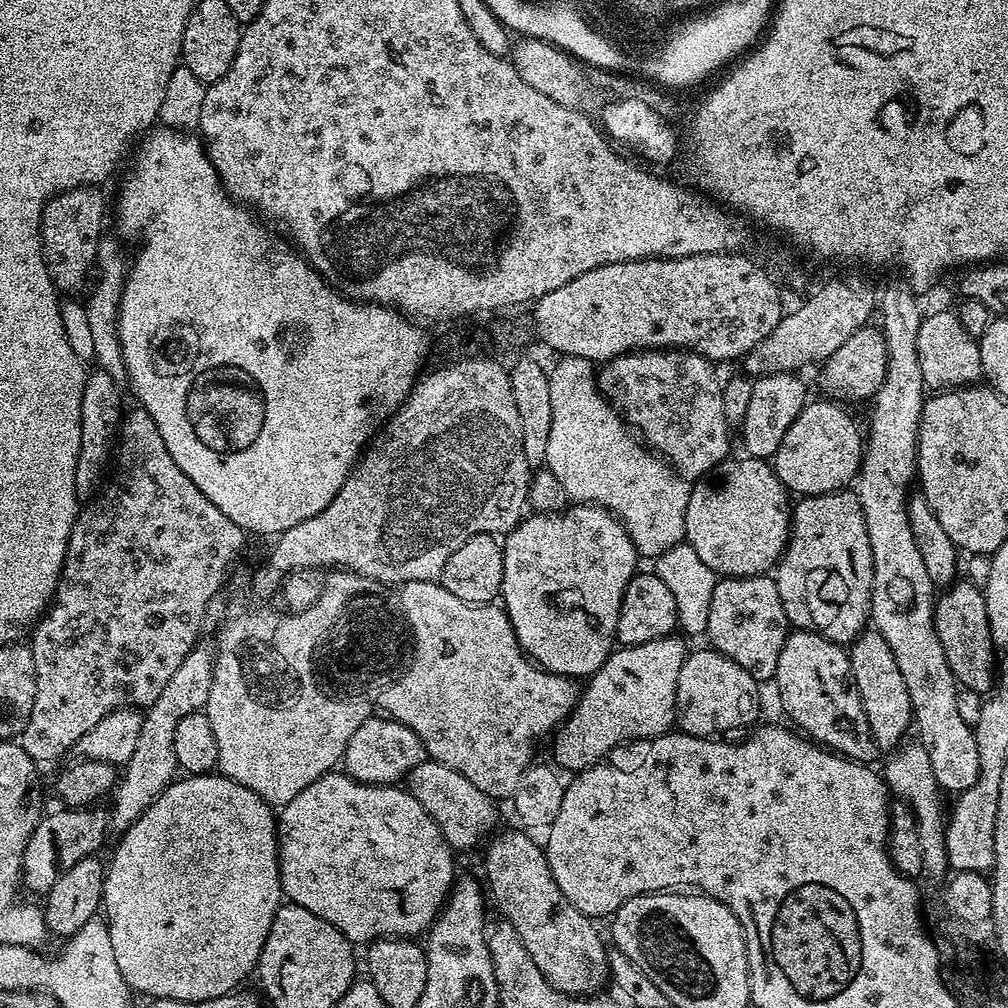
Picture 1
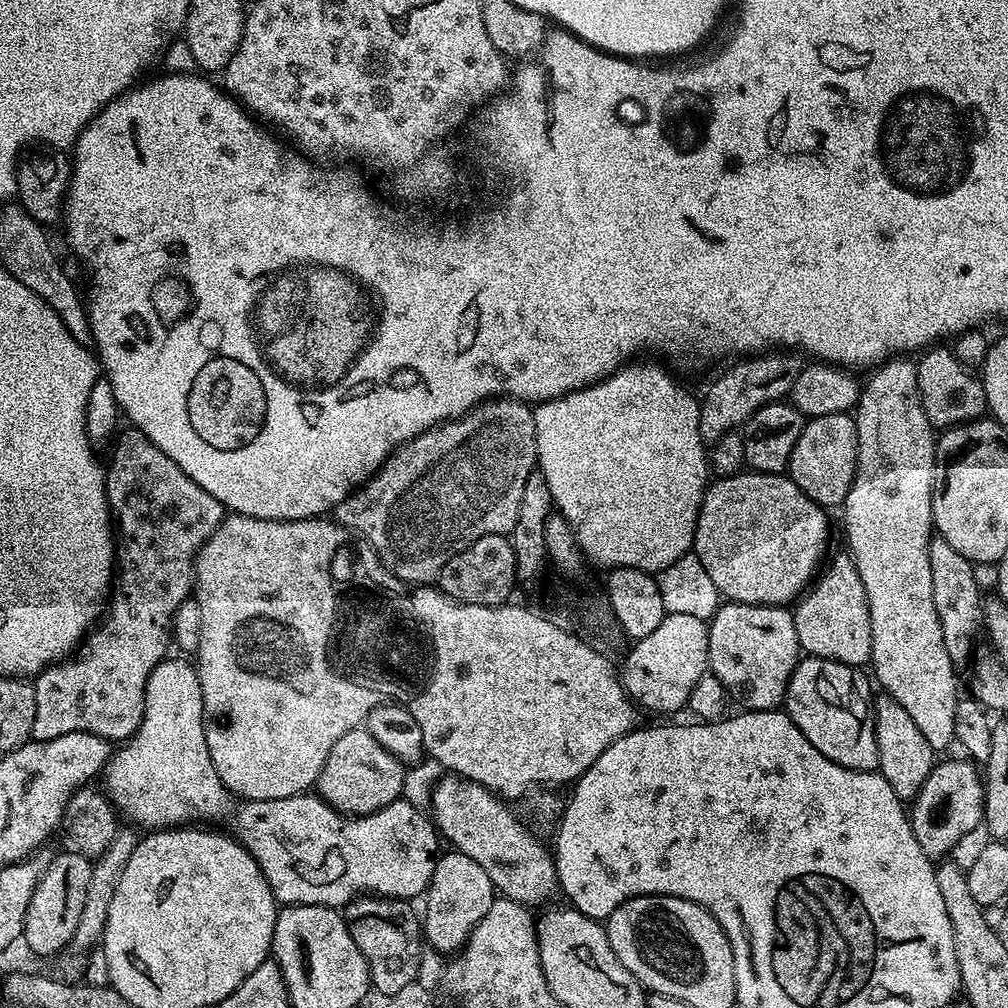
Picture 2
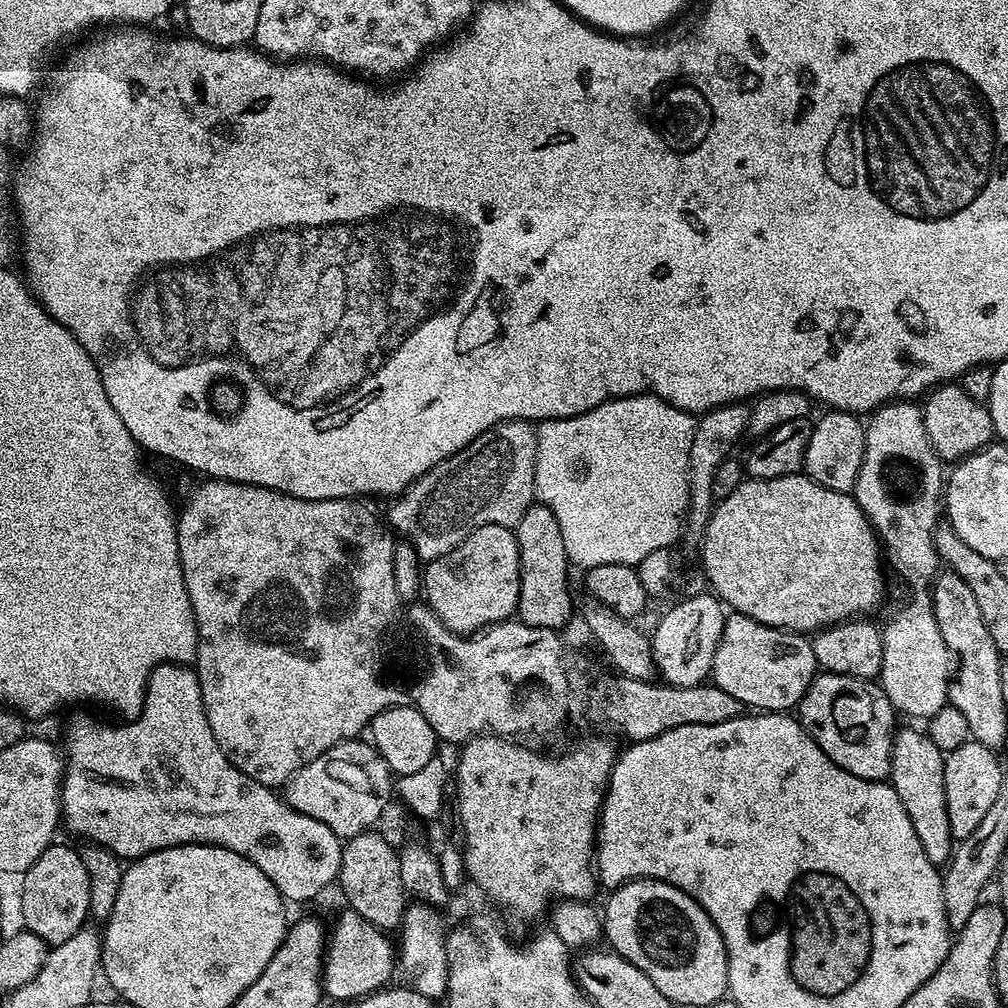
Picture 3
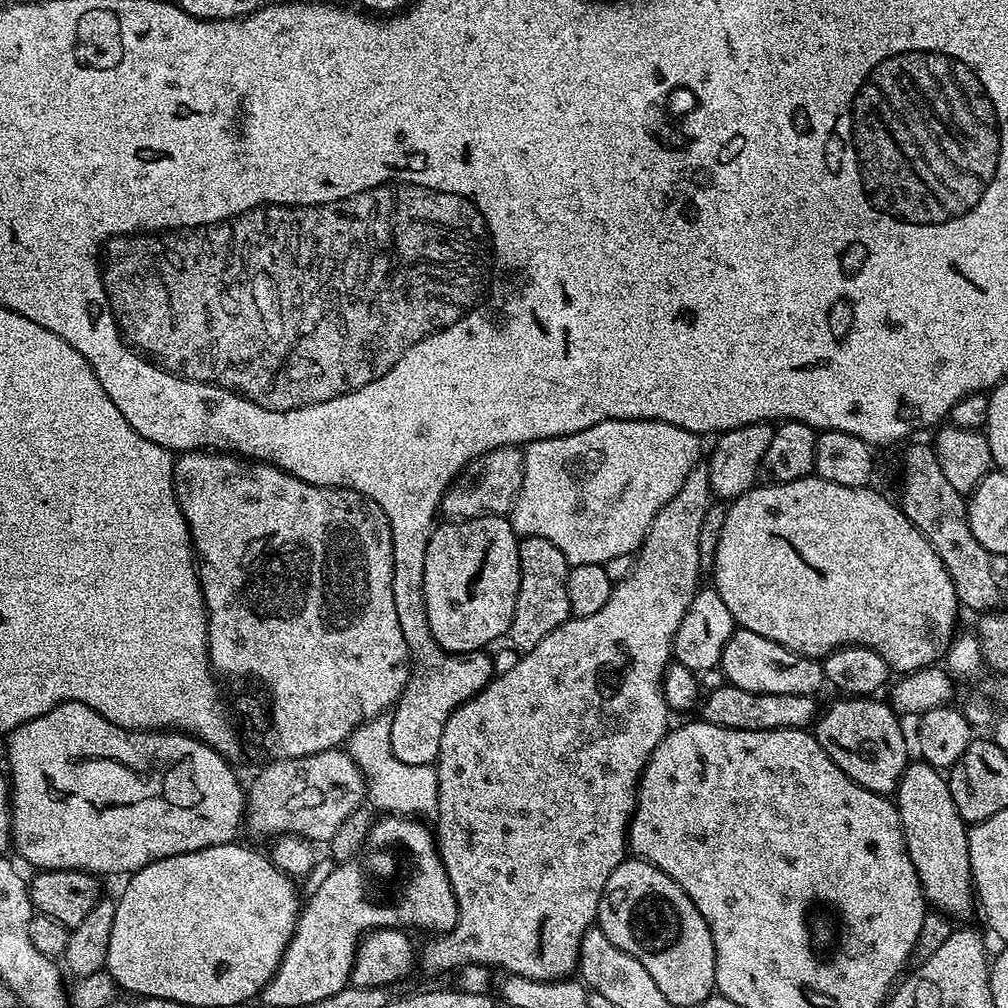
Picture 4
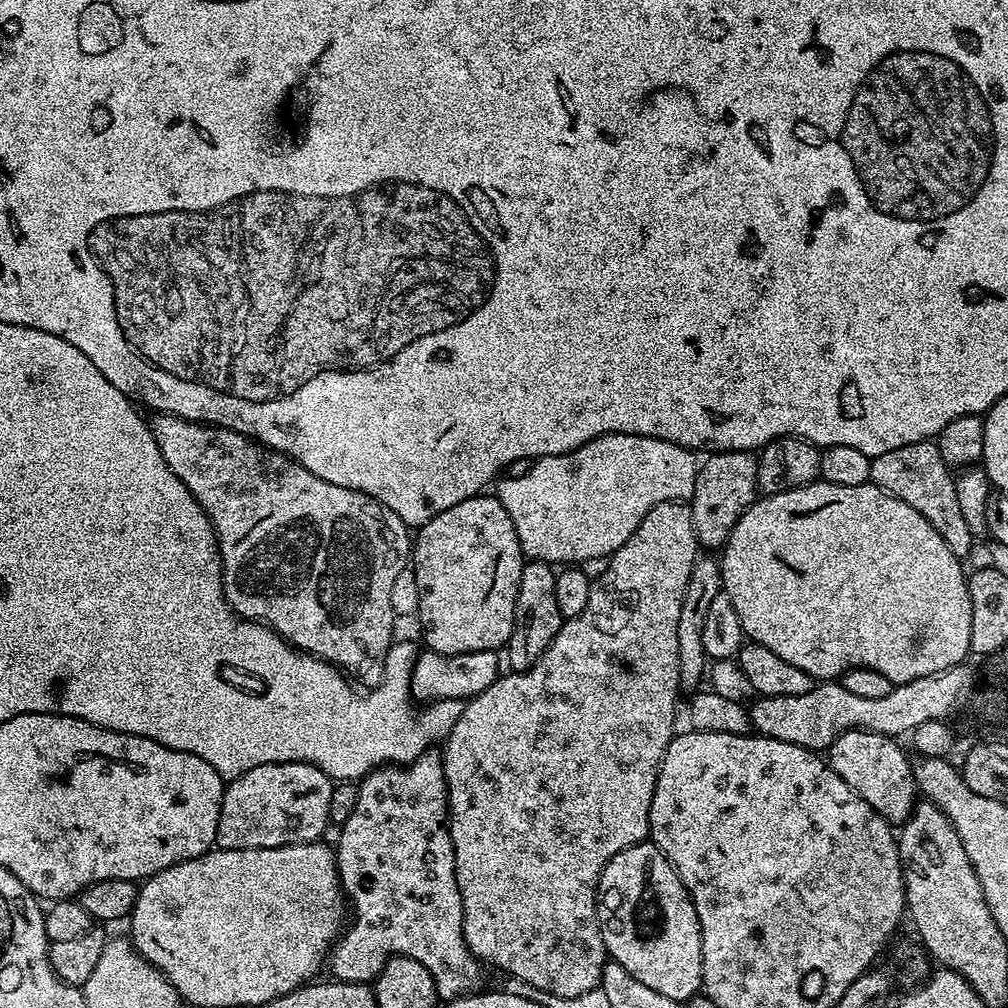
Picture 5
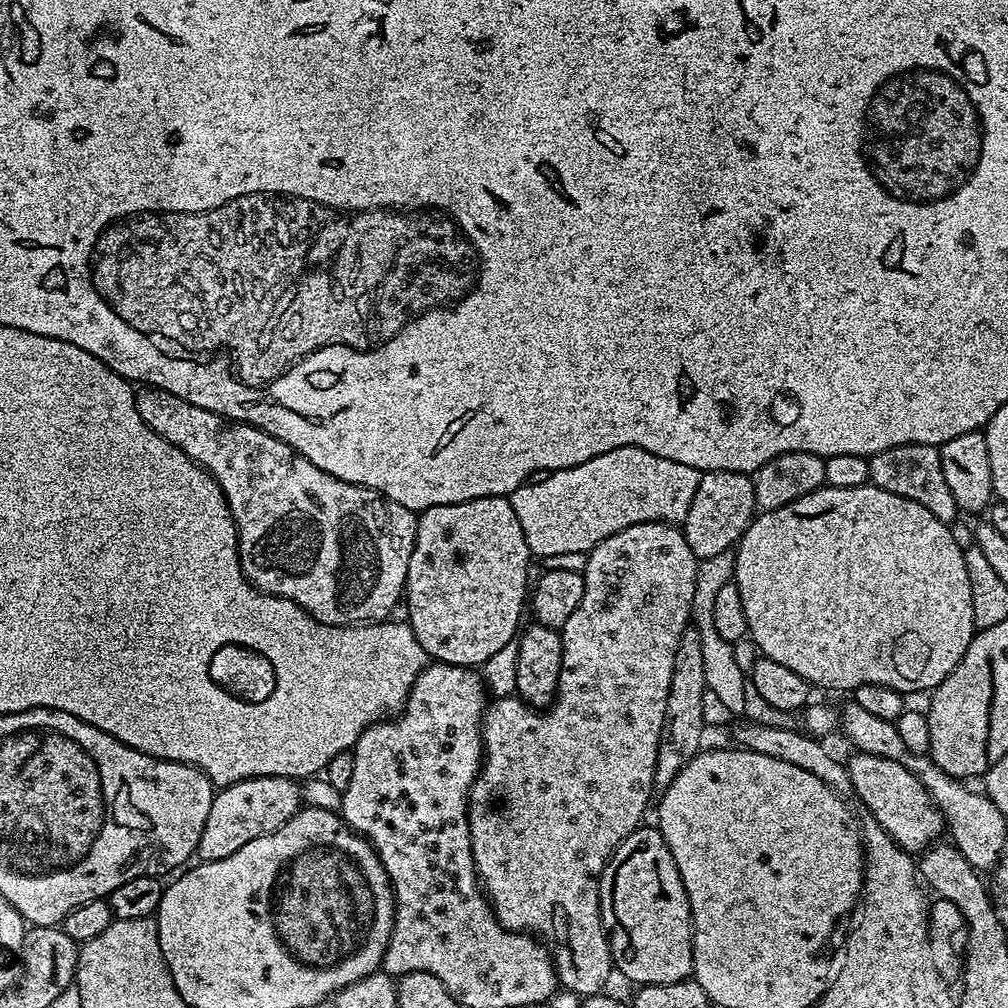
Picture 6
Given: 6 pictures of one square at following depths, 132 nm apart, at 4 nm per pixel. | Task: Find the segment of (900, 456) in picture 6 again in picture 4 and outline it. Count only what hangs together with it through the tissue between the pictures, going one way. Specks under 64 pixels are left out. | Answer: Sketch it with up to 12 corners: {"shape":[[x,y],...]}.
{"shape":[[931,443],[900,460],[900,509],[961,605],[999,609],[994,557]]}

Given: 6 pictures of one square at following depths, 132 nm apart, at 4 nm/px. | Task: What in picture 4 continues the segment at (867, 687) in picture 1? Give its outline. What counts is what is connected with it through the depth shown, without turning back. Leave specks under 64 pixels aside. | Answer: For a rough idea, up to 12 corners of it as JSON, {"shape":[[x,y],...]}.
{"shape":[[909,763],[894,793],[925,901],[974,912],[968,829],[948,777]]}

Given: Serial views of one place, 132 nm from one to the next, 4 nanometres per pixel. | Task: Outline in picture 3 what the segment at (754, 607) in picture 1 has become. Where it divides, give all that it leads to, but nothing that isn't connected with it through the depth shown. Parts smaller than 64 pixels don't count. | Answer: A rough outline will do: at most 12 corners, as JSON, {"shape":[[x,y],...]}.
{"shape":[[725,619],[710,680],[787,713],[817,675],[807,635]]}

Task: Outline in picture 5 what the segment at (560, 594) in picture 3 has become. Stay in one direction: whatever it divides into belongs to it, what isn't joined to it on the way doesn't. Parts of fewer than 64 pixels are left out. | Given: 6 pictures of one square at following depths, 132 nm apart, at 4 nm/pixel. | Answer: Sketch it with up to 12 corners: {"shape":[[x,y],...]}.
{"shape":[[529,559],[518,582],[506,664],[525,672],[565,617],[557,569]]}

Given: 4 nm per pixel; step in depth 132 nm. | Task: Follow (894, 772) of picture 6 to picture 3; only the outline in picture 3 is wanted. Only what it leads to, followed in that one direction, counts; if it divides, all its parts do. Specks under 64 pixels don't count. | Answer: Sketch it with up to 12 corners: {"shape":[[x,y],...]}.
{"shape":[[821,671],[798,719],[835,764],[892,775],[898,713],[876,680]]}

